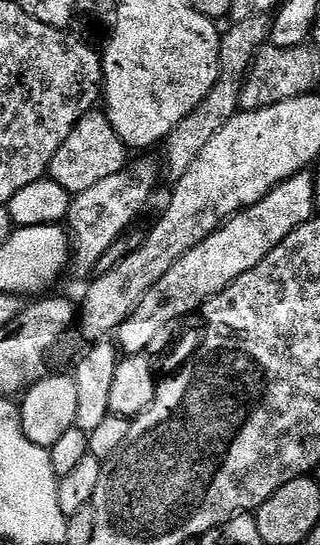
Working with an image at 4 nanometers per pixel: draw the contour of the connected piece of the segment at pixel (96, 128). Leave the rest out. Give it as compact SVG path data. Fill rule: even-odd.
M93 110L79 120L68 140L57 150L48 174L54 182L59 183L71 194L87 191L93 185L106 180L108 176L125 169L128 164L126 154L128 155L128 148L112 128L110 118L103 111Z

